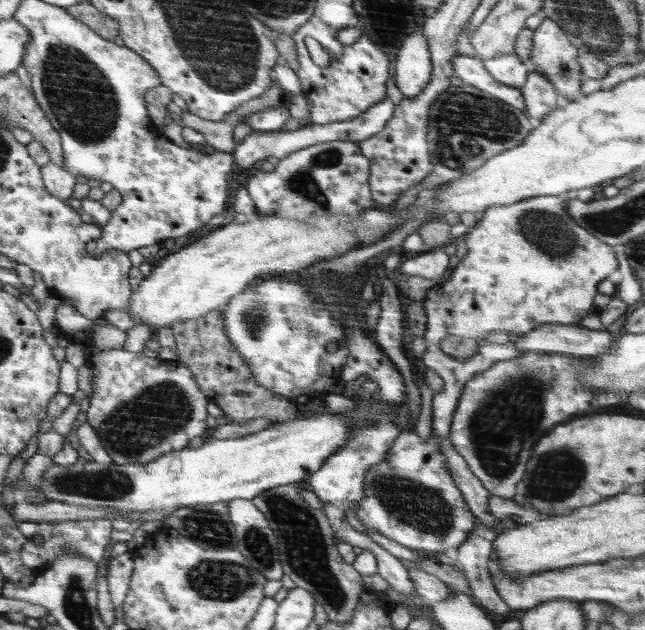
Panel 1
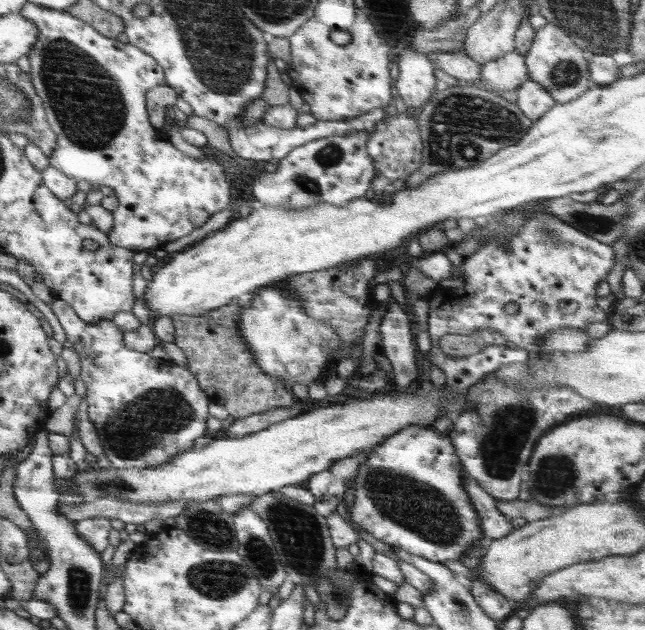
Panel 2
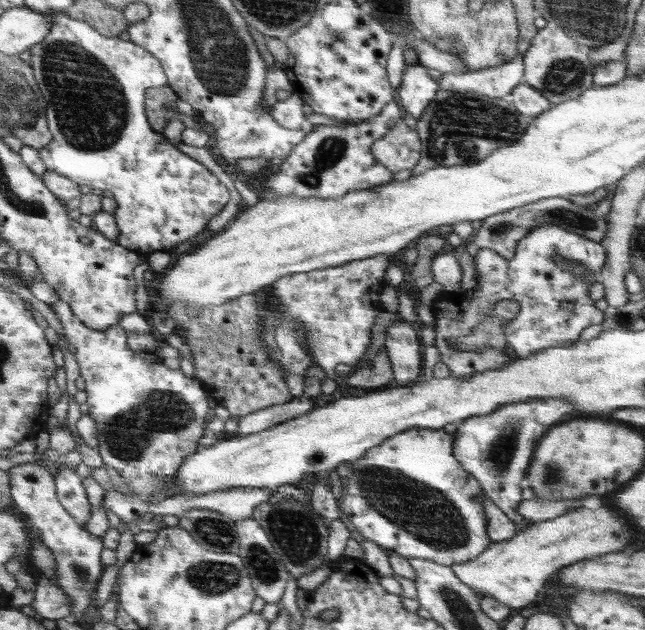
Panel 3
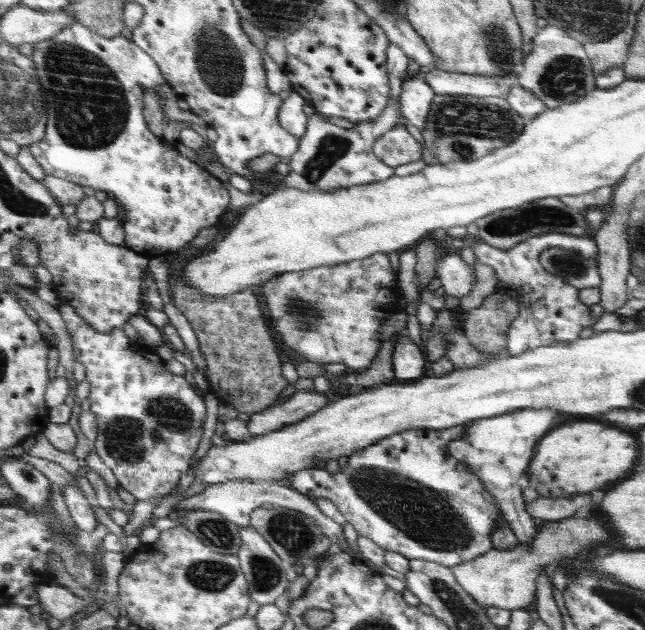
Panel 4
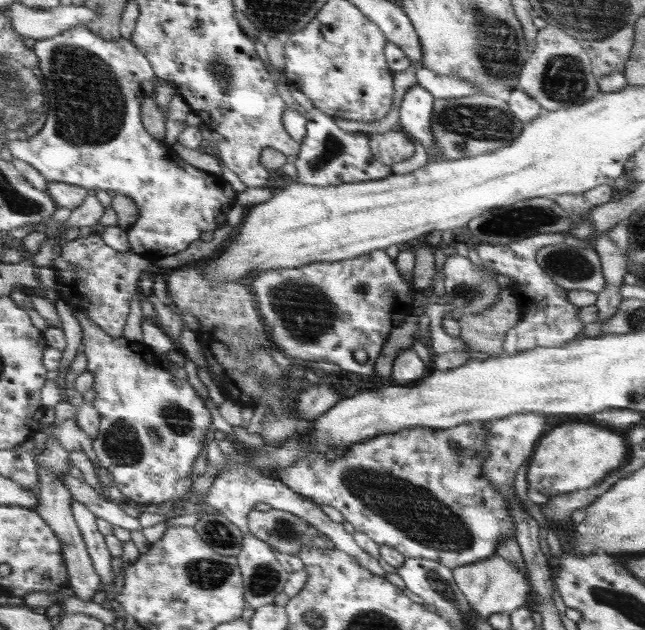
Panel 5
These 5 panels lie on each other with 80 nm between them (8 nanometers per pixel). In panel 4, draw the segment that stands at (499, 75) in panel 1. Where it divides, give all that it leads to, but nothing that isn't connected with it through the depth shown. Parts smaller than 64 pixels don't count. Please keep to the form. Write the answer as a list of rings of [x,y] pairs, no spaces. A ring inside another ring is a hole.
[[[431,68],[429,73],[423,74],[436,95],[500,97],[505,92],[509,92],[518,81],[517,72],[509,72],[507,75],[499,77],[485,77]]]

